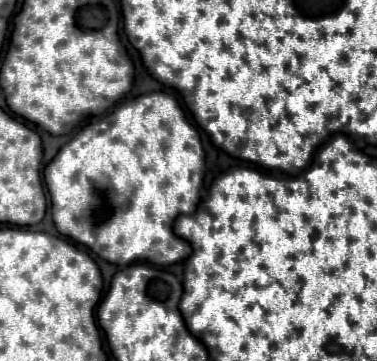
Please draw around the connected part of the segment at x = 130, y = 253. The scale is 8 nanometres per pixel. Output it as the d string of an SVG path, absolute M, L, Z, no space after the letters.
M151 92L151 94L143 94L143 96L137 96L125 104L121 104L115 112L103 116L99 122L93 122L93 124L87 124L85 128L81 128L61 150L59 154L53 158L53 162L45 168L45 182L47 182L47 188L49 188L49 194L51 194L51 206L53 206L53 220L55 220L55 226L61 234L73 238L75 242L87 246L93 254L105 258L107 262L111 264L119 264L119 266L127 266L131 262L137 262L137 260L147 260L151 264L157 264L157 266L169 266L169 264L175 264L179 260L185 260L189 254L191 254L191 244L179 236L175 236L173 232L173 222L179 214L193 214L193 210L197 208L199 204L199 190L201 190L201 184L203 184L203 175L205 168L205 154L203 146L201 146L201 138L199 138L199 132L197 128L189 122L185 110L179 106L179 100L173 96L173 94L167 94L167 92Z

